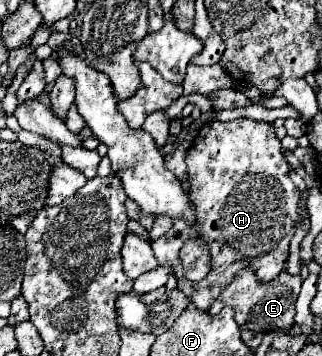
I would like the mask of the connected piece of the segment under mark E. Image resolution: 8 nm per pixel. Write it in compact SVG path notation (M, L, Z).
M242 268L232 284L216 298L216 302L210 306L210 314L218 314L224 306L234 308L236 322L240 328L248 328L254 332L278 332L288 330L294 324L294 304L300 294L300 276L292 276L290 272L280 272L278 278L270 282L260 282L250 268Z

